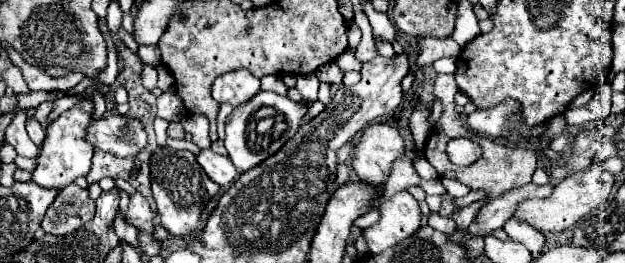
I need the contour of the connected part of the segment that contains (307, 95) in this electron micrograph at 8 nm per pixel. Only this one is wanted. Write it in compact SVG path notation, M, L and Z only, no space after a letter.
M315 73L299 75L297 77L297 83L295 83L295 87L297 87L303 99L311 101L317 100L319 86L320 81Z

